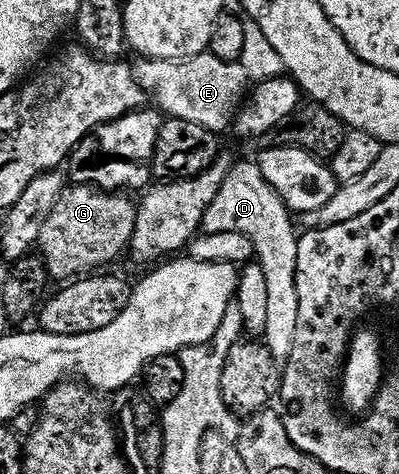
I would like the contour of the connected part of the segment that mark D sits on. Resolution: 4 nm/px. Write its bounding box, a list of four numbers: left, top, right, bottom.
[202,161,299,363]

